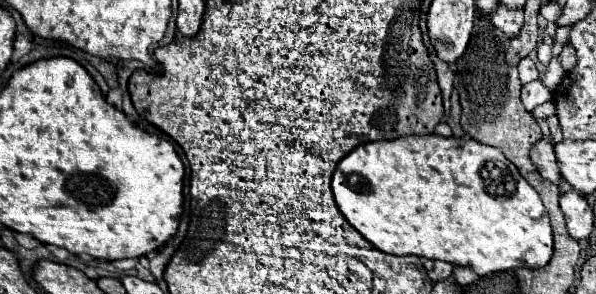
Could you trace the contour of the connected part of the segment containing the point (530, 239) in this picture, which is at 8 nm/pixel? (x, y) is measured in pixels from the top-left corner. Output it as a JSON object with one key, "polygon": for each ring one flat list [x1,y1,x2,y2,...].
{"polygon":[[410,135,410,137,400,137,394,141,374,141,374,143,364,143,356,147,352,153,348,153,336,167,332,175,332,191,336,197,336,205,346,217,346,221,362,235,370,245,376,249,390,253,390,255,416,255,416,257,426,257,426,259,440,259,452,265,460,267,470,267,476,275,486,277,498,271,512,271,520,267,544,267,550,257,552,257,552,229,550,229,550,219,548,213,540,201,540,195,530,187,520,171,504,157,504,153,496,147,482,145,474,139,456,139,456,137,440,137,440,135]]}

